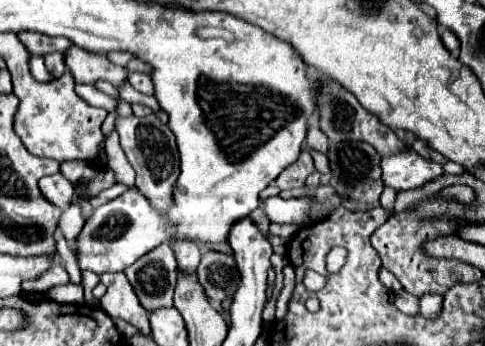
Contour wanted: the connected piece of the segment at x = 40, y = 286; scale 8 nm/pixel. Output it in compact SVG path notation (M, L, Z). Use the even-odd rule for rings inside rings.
M57 262L53 264L53 268L41 276L41 280L31 280L31 282L25 282L25 292L47 292L51 290L53 286L59 286L59 284L67 284L69 282L69 274L67 270Z

